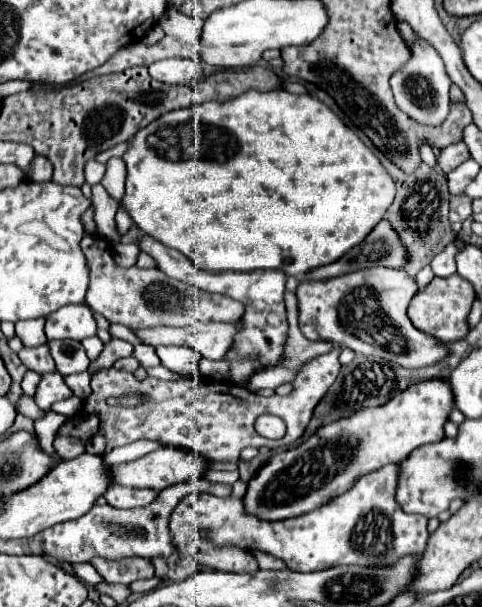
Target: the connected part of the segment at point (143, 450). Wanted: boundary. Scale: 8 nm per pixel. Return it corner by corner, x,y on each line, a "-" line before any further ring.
136,440
132,444
126,444
122,448
114,448
104,460
108,464
124,464
124,462
132,462
136,458
142,458
154,450
158,450
162,444
158,442
150,442
150,440

